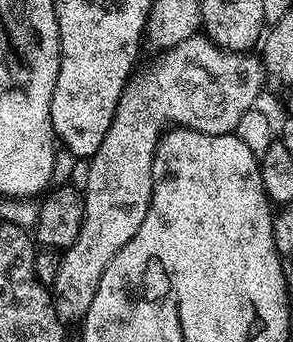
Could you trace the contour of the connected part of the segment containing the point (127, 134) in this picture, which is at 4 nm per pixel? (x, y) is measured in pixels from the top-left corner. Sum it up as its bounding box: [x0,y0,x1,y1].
[51,32,266,323]

